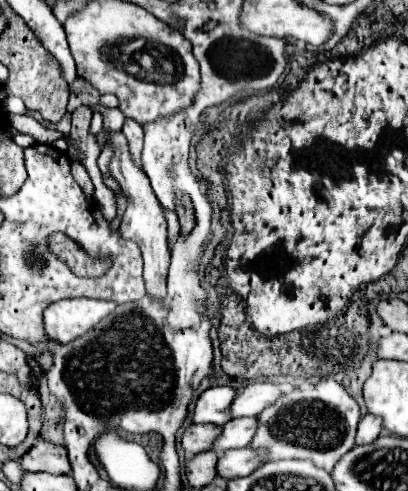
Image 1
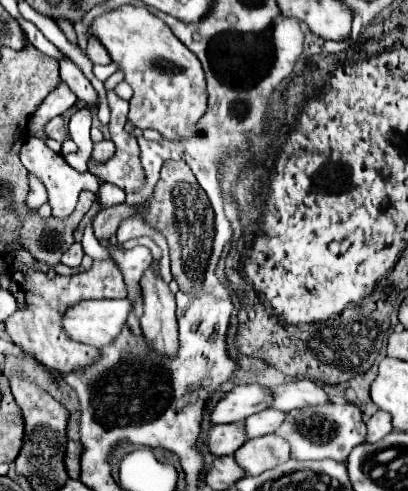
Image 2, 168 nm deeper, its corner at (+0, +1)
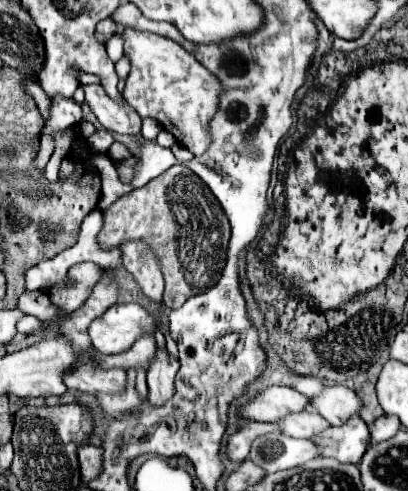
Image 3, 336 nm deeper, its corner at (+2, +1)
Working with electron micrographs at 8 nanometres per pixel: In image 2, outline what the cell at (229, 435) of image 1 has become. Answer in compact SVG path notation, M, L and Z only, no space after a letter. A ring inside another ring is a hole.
M266 409L266 411L260 411L256 415L250 415L244 421L246 439L256 439L256 437L262 437L262 435L274 433L276 427L284 421L284 417L286 417L286 413L274 411L274 409Z

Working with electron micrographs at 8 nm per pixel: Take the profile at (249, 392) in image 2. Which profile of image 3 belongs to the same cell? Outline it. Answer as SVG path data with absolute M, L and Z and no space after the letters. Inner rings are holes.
M268 387L262 395L252 397L246 405L242 405L240 415L254 421L274 423L288 413L306 411L310 399L290 387Z

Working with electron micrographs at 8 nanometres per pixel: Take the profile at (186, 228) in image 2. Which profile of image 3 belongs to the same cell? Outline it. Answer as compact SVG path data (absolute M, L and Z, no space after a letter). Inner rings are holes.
M174 165L144 187L120 197L108 211L104 211L104 227L98 241L106 247L126 241L144 241L158 257L158 267L166 281L164 305L172 311L184 305L186 299L206 293L218 283L226 247L230 243L230 221L206 183L196 179L188 167ZM174 207L184 211L178 213Z

